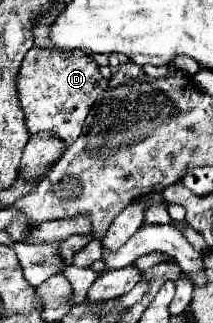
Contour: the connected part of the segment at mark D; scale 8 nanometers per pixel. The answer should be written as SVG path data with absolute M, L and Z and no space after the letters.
M32 47L26 53L18 75L18 95L26 115L28 131L31 135L39 131L52 131L66 145L72 145L82 131L82 123L88 111L92 109L98 95L106 89L106 85L108 81L100 75L92 55L82 51L60 55L56 51Z

